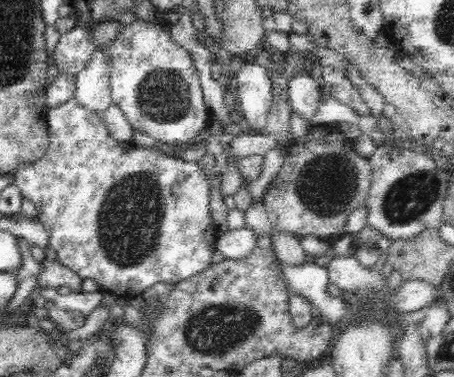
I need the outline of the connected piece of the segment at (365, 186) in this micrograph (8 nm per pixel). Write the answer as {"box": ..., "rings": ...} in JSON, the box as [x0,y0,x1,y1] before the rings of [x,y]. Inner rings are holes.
{"box":[263,125,373,243],"rings":[[[321,125],[311,127],[309,135],[295,139],[285,151],[285,163],[279,175],[273,179],[271,187],[267,189],[263,203],[271,221],[271,231],[287,231],[299,237],[319,237],[327,243],[337,243],[341,237],[347,237],[345,227],[349,217],[367,203],[367,195],[373,181],[373,167],[371,161],[357,155],[353,151],[353,139],[345,137],[335,125]]]}

